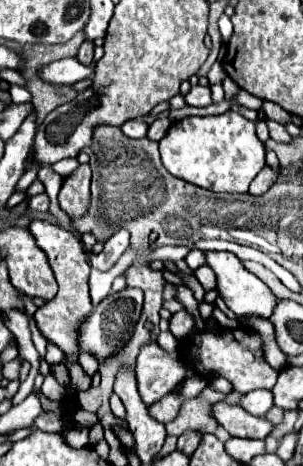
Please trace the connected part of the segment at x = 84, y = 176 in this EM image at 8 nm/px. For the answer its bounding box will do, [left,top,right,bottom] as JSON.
[59,164,91,220]

